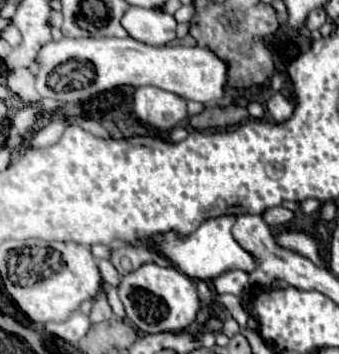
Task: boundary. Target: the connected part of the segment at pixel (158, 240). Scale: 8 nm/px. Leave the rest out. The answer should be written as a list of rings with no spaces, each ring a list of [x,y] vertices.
[[[223,215],[223,217],[215,217],[215,219],[207,219],[197,231],[193,231],[191,235],[179,235],[177,231],[167,231],[167,233],[157,233],[151,239],[137,239],[133,241],[133,245],[141,245],[153,251],[159,251],[161,255],[165,255],[181,273],[185,273],[191,279],[215,279],[219,275],[223,275],[225,271],[231,269],[241,269],[251,273],[257,267],[257,261],[251,253],[247,253],[231,235],[231,227],[235,223],[233,215]]]

